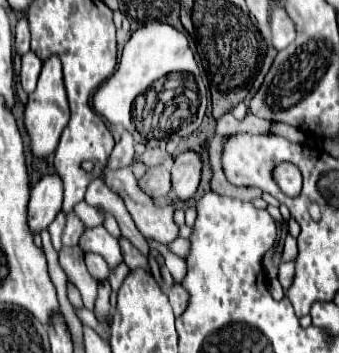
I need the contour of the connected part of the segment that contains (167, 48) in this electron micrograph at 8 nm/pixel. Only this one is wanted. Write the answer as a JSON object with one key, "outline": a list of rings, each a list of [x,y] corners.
{"outline":[[[149,23],[149,25],[139,27],[137,31],[131,33],[131,39],[125,43],[121,61],[119,61],[115,73],[111,77],[107,77],[107,81],[103,81],[103,85],[99,85],[99,89],[95,91],[95,95],[93,95],[95,113],[101,115],[103,119],[107,119],[111,125],[121,125],[129,133],[137,133],[137,129],[133,125],[133,115],[131,115],[135,97],[147,91],[147,87],[151,85],[151,79],[163,79],[173,71],[191,73],[195,77],[199,75],[199,69],[197,69],[191,49],[189,49],[187,37],[181,31],[177,31],[175,27],[163,25],[163,23]]]}

